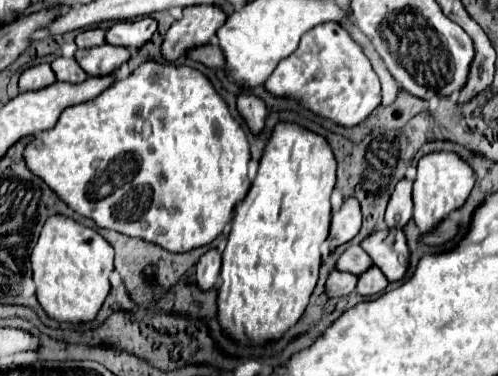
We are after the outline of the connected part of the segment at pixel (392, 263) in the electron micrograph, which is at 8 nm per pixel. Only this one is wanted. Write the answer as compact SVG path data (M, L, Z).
M379 230L361 242L363 250L371 256L377 268L387 276L389 282L397 282L407 274L409 246L403 230Z

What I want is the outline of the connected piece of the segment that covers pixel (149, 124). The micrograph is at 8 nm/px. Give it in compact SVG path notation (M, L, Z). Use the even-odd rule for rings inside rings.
M149 60L149 62L141 64L129 78L117 80L109 90L99 94L95 100L67 108L51 130L47 130L43 134L35 134L31 138L31 142L23 150L23 160L25 160L27 170L31 174L39 176L57 194L59 200L63 200L73 212L93 220L99 228L115 230L115 232L131 236L131 238L141 238L145 242L157 244L163 250L173 252L173 254L183 254L183 252L211 244L221 234L223 226L227 222L231 222L237 202L241 202L249 190L247 164L251 160L251 154L249 154L249 140L247 140L243 126L235 118L231 118L227 104L223 102L223 98L215 92L211 82L201 72L197 72L189 66L173 66L167 62L159 64L159 62Z

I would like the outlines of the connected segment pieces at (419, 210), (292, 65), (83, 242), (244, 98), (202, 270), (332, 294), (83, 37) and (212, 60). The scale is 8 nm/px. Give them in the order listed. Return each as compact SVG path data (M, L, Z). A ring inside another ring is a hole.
M435 152L435 154L427 154L419 160L417 166L417 180L413 184L413 202L415 202L415 210L413 210L413 220L419 228L421 234L429 234L435 230L435 226L449 216L453 210L461 208L465 204L465 200L469 198L471 190L475 184L475 174L471 170L471 166L467 166L457 154L451 152Z
M337 22L319 24L319 26L311 28L307 34L303 34L303 42L299 42L299 48L295 50L295 54L291 54L283 62L279 62L275 72L267 78L265 90L275 98L297 100L309 112L313 112L325 120L331 120L343 128L353 128L353 126L361 124L381 104L379 76L373 72L371 62L363 54L361 46L355 44L353 38L345 32L345 28L341 28Z
M53 216L45 222L41 236L31 250L31 268L37 286L37 302L45 314L55 322L85 324L97 318L109 294L113 248L95 230L65 216Z
M241 94L237 98L237 112L247 124L251 134L261 134L261 130L265 128L265 118L267 118L267 108L261 102L261 98L253 94Z
M209 250L197 264L197 286L199 290L211 290L219 282L221 270L221 254L217 250Z
M331 272L331 276L327 278L327 284L325 284L325 292L329 298L339 298L339 296L347 296L355 290L357 286L357 276L355 274L349 274L349 272Z
M91 28L85 32L79 32L75 38L77 48L95 48L105 44L105 32L101 28Z
M205 44L205 46L199 46L195 50L189 52L189 56L205 66L213 66L213 68L223 68L223 54L219 50L219 46L211 46L211 44Z

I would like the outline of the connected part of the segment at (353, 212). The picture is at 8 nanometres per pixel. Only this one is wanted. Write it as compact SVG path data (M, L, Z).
M349 198L343 202L339 212L331 220L331 232L329 232L331 250L339 248L341 244L347 244L353 236L357 236L359 228L361 228L359 202L355 202L355 198Z

